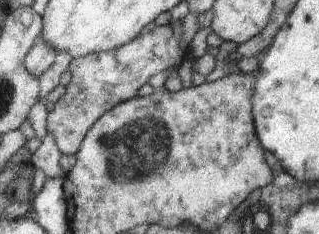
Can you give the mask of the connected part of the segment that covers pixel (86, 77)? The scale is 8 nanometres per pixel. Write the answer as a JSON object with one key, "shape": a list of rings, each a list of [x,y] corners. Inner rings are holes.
{"shape":[[[182,21],[161,26],[153,22],[127,45],[108,52],[91,53],[87,57],[71,58],[68,69],[71,81],[65,95],[48,111],[46,122],[46,131],[55,137],[59,151],[63,155],[75,155],[84,137],[105,112],[135,97],[137,89],[145,85],[151,75],[163,73],[189,59],[189,49],[180,47],[182,35]]]}

